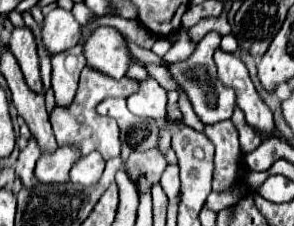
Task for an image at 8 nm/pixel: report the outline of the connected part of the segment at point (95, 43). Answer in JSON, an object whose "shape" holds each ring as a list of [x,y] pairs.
{"shape":[[[101,26],[85,42],[87,66],[121,80],[133,64],[133,54],[117,28]]]}

